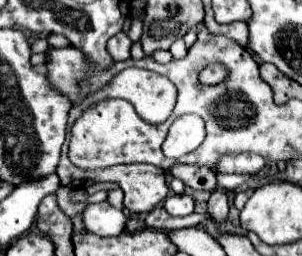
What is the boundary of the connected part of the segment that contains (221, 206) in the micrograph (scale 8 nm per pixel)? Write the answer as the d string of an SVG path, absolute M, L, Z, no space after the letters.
M215 188L211 192L211 198L207 202L207 210L209 214L213 216L215 222L221 222L227 218L227 212L229 212L229 194L225 188Z

